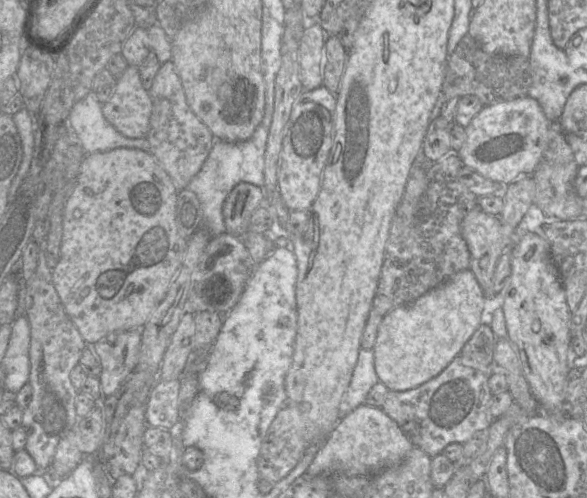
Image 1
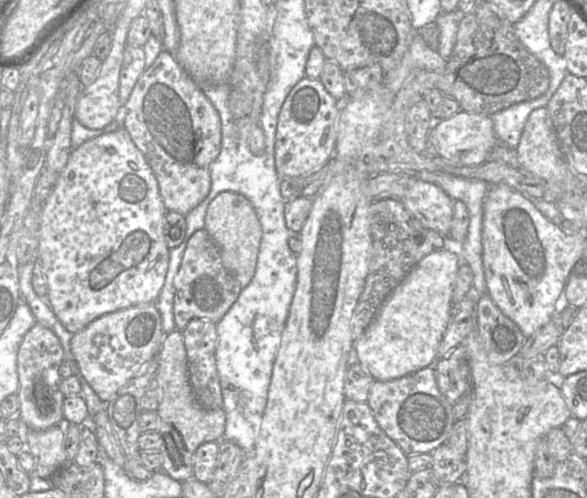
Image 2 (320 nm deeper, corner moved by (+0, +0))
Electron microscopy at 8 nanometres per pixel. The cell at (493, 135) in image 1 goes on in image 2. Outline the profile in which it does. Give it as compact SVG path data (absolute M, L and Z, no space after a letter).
M460 110L448 119L435 121L429 133L438 156L447 161L464 166L481 165L490 159L490 154L498 141L491 116Z

